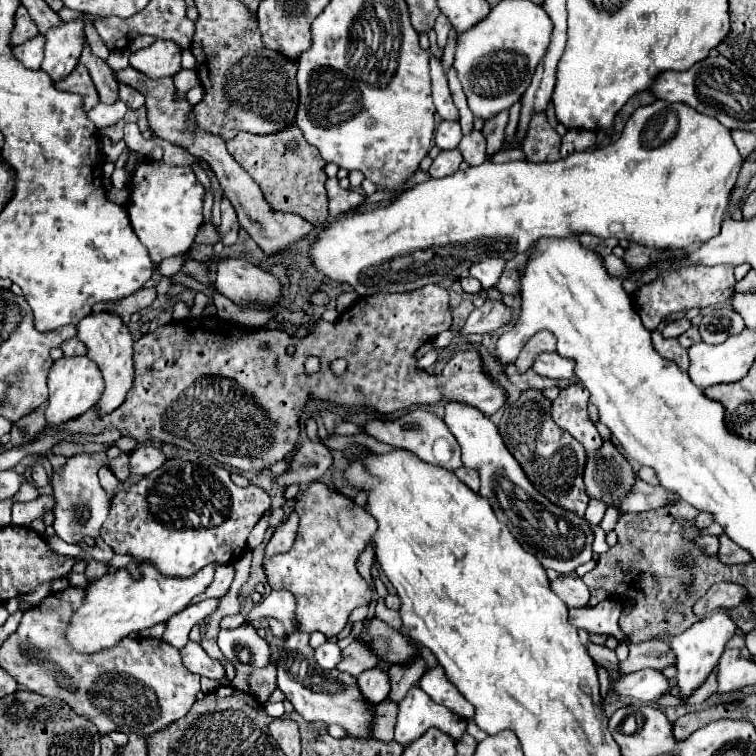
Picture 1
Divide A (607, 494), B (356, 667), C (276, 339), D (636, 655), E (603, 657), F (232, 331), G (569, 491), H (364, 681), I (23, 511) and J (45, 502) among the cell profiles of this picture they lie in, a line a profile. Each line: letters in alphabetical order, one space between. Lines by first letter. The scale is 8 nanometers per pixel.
A
B
C F
D
E
G
H
I J

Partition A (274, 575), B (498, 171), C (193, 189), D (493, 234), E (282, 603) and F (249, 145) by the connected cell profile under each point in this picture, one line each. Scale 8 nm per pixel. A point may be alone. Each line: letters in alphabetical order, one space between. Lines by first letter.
A
B D
C
E
F

